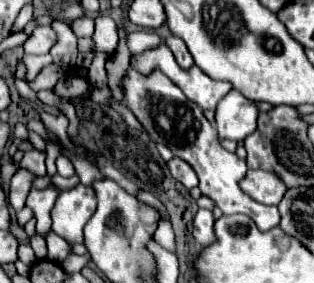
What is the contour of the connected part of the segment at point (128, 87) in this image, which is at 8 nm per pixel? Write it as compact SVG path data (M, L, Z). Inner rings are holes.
M128 66L126 74L120 78L120 88L128 102L128 108L138 118L142 128L150 134L150 138L158 144L166 144L174 152L174 156L186 160L194 168L200 180L202 194L210 196L216 204L220 204L223 214L237 213L250 216L260 230L270 230L278 226L280 222L278 208L258 204L238 186L238 180L244 178L248 170L246 162L222 148L220 138L216 138L216 128L206 120L202 108L196 106L196 102L188 100L184 92L176 88L174 82L170 82L168 76L160 74L160 70L154 70L152 74L146 76L134 70L132 66ZM160 102L166 104L162 112L160 112Z

